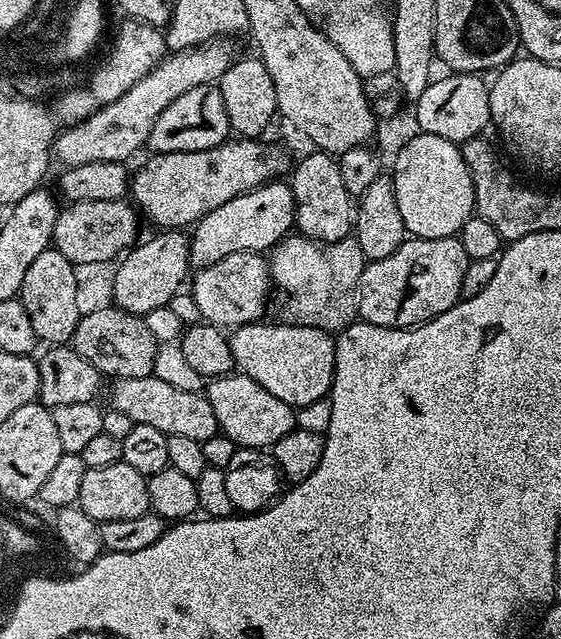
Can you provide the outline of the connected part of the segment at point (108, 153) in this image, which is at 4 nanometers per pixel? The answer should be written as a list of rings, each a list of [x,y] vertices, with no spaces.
[[[217,39],[190,49],[182,49],[165,56],[159,61],[126,95],[114,99],[114,103],[103,105],[101,109],[92,113],[85,121],[77,125],[69,125],[57,132],[54,142],[54,157],[61,161],[61,166],[71,167],[98,163],[99,161],[127,162],[141,148],[145,148],[148,134],[152,131],[154,119],[178,99],[199,85],[210,85],[219,82],[220,76],[232,66],[234,54],[227,40]]]

